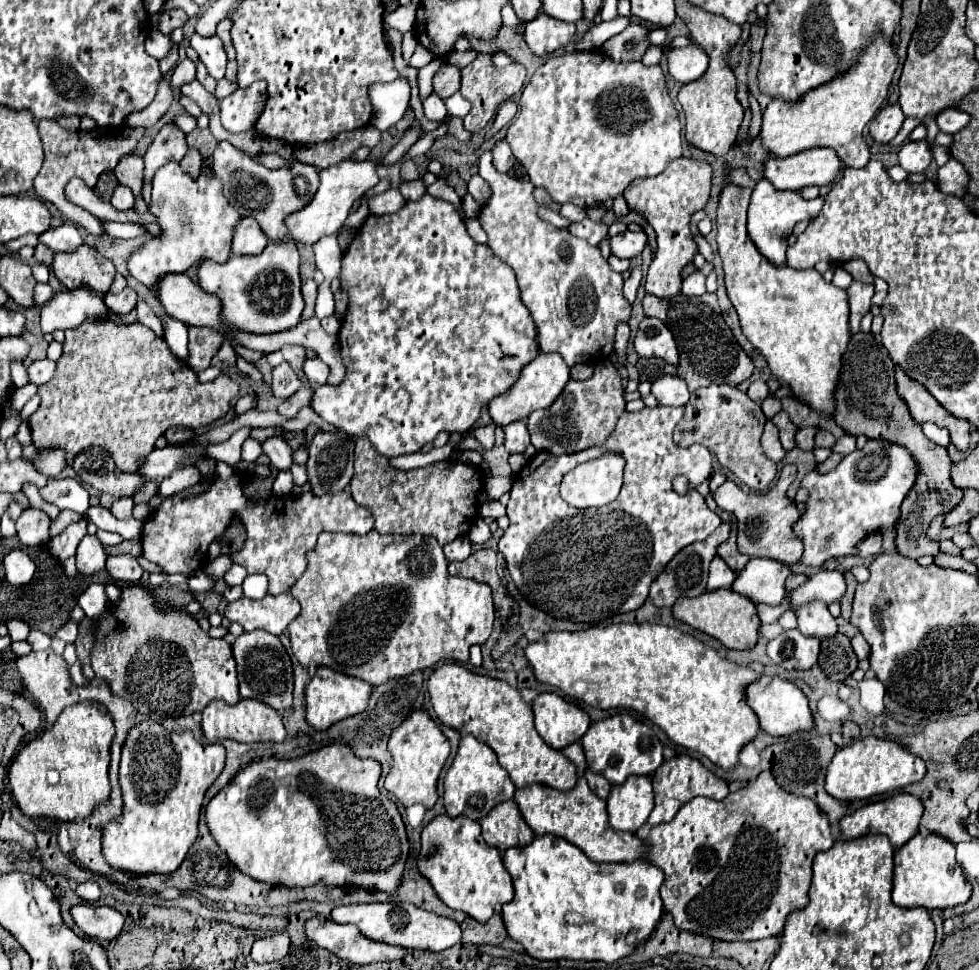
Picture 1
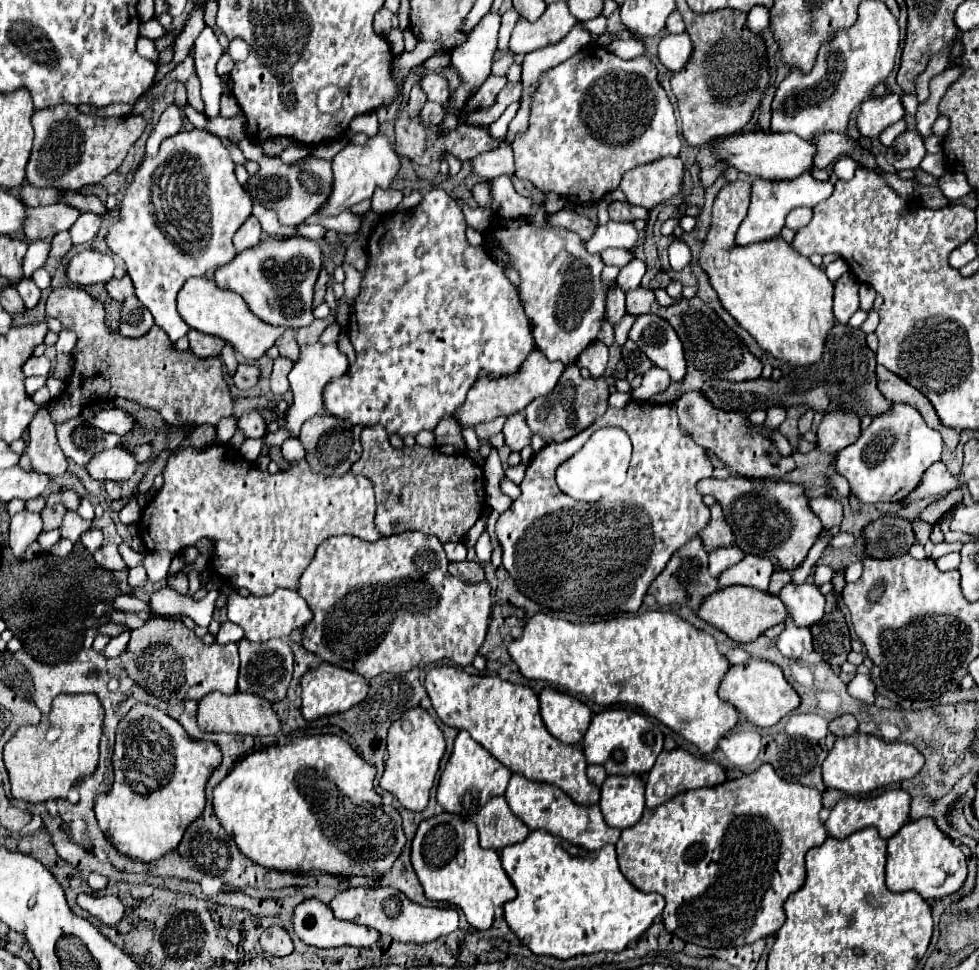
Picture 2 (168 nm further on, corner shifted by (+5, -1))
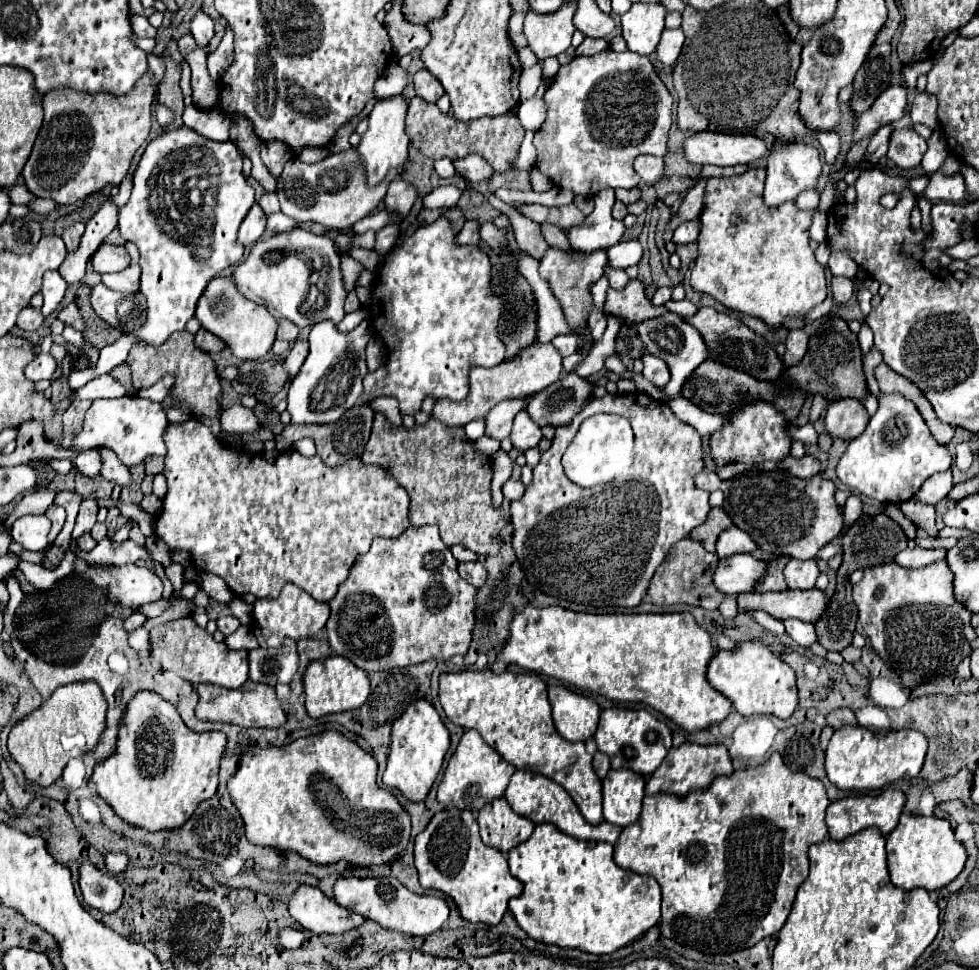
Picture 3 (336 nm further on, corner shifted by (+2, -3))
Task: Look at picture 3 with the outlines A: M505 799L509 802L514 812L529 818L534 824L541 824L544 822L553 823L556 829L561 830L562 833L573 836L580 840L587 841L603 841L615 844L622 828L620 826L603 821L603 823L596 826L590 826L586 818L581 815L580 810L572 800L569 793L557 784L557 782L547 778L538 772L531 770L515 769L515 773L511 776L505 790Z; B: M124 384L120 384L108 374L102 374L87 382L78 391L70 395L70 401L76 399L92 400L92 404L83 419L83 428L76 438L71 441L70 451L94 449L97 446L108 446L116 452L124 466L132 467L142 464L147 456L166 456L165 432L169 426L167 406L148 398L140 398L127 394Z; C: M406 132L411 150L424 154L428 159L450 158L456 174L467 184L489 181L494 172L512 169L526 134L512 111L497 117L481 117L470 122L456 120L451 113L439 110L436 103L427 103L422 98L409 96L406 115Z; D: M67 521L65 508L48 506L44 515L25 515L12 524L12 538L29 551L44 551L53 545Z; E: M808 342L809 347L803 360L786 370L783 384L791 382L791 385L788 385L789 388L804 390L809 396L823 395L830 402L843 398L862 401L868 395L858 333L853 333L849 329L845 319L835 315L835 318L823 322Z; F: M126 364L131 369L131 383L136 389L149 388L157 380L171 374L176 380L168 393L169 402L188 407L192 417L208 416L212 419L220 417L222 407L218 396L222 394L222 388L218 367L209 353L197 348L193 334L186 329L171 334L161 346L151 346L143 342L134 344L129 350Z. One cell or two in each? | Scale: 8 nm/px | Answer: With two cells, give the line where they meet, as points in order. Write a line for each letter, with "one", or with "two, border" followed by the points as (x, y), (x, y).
A: one
B: two, border (128, 395), (114, 398), (98, 398), (92, 401)
C: two, border (452, 160), (468, 153), (477, 153), (489, 163), (494, 171)
D: two, border (44, 514), (51, 522), (51, 527), (47, 534), (49, 544)
E: one
F: one

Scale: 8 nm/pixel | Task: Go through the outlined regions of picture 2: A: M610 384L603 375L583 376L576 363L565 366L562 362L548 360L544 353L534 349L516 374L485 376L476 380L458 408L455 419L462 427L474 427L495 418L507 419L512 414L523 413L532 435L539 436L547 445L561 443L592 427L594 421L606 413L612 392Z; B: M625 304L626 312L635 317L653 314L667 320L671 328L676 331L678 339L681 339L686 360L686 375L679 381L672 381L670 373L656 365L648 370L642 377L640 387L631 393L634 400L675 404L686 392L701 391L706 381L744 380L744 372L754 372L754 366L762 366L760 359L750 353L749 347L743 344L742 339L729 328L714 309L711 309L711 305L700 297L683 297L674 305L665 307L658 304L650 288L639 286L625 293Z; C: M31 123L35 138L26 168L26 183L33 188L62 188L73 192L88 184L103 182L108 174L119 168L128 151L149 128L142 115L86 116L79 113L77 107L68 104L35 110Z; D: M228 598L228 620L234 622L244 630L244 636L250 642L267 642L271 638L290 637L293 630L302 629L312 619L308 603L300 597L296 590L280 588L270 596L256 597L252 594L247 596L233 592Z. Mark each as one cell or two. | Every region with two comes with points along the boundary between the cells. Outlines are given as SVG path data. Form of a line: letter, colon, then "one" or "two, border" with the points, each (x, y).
A: two, border (565, 366), (550, 391), (545, 396), (536, 397), (523, 412)
B: two, border (672, 381), (664, 391), (659, 391), (649, 400)
C: one
D: one

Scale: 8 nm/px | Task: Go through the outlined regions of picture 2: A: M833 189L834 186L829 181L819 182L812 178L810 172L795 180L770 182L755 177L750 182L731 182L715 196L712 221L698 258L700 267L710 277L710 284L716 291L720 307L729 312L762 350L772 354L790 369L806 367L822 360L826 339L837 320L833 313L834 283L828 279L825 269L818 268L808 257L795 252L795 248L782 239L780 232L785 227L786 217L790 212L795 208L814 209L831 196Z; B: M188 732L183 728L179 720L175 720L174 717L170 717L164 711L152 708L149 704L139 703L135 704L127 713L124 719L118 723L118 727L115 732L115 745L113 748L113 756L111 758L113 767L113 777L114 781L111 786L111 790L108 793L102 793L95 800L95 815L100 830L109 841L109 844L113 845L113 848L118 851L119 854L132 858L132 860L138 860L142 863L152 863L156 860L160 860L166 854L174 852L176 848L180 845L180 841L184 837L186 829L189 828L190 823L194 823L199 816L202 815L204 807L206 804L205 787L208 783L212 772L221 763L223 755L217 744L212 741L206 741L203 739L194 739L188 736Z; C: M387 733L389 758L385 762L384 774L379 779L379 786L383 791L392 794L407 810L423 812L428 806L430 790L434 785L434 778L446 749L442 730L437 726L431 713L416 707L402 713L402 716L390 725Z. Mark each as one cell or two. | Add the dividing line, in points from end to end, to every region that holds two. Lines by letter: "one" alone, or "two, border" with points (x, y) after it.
A: two, border (750, 182), (749, 204), (734, 240), (740, 245), (745, 245), (780, 237)
B: one
C: one

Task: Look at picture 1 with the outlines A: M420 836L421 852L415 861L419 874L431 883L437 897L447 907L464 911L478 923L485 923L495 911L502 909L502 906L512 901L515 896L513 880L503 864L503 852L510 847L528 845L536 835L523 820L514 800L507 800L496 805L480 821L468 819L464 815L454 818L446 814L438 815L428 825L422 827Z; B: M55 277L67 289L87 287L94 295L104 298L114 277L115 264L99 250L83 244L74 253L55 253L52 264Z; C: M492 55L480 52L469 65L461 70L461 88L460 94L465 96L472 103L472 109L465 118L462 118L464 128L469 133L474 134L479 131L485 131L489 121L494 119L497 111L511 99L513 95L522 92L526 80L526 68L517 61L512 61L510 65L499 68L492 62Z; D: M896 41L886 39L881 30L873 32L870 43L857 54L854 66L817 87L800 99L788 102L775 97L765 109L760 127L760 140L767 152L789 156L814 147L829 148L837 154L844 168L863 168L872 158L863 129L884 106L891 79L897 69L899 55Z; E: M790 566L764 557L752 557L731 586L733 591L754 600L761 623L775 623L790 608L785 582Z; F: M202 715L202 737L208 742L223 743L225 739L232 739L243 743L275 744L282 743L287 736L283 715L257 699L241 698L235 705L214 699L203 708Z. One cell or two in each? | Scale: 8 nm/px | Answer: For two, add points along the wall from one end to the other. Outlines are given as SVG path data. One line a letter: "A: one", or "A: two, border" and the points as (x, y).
A: two, border (479, 821), (482, 838), (502, 852)
B: one
C: one
D: one
E: two, border (787, 593), (776, 604), (756, 603)
F: one

